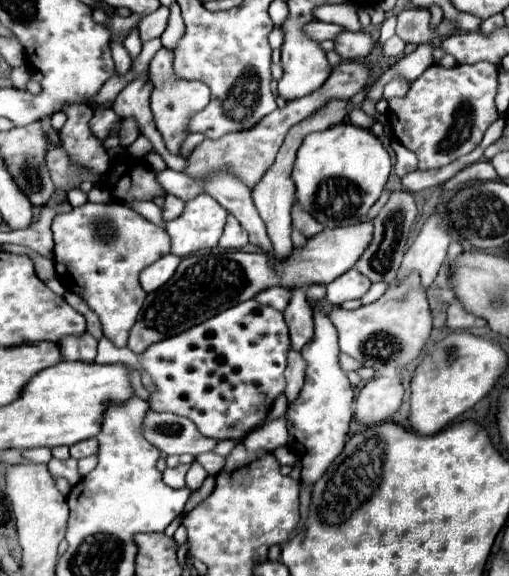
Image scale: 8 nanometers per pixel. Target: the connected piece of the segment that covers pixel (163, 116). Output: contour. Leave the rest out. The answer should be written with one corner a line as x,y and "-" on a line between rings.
160,49
154,59
152,59
152,75
150,75
150,83
154,85
152,89
152,99
150,99
150,109
154,113
154,121
158,131
164,137
166,149
172,155
180,153
180,145
184,143
184,139
188,137
188,123
190,117
196,115
198,111
202,111
208,103
210,103
210,89
200,83
200,81
180,81
174,75
172,69
174,63
174,51
172,49

